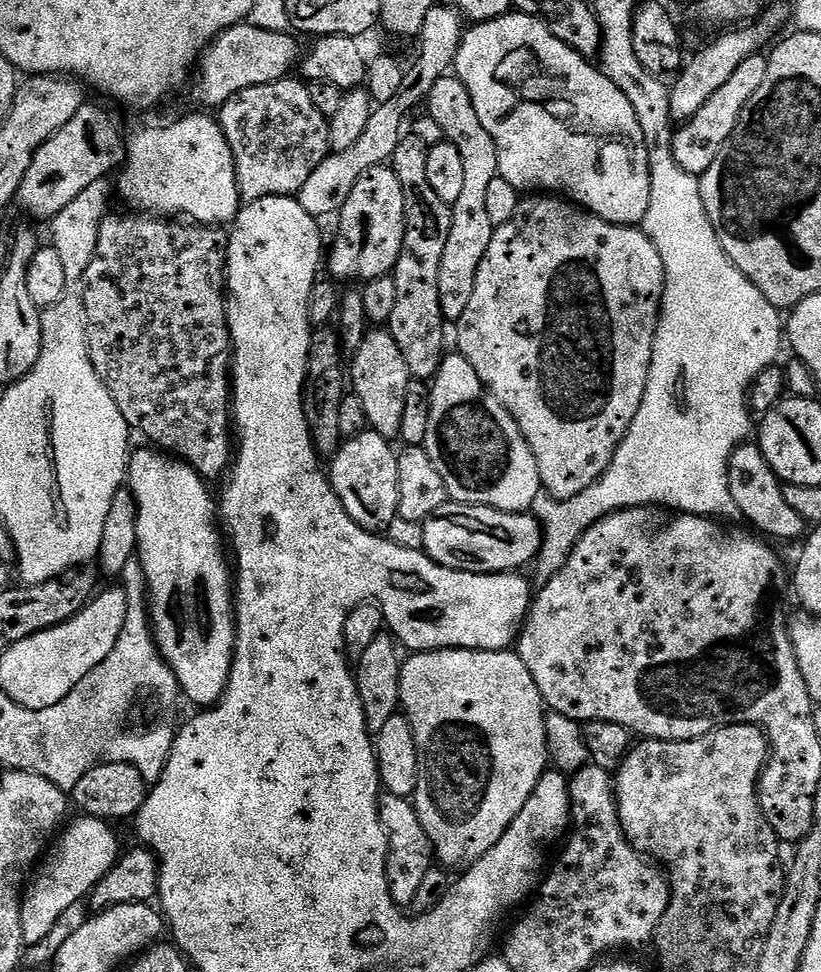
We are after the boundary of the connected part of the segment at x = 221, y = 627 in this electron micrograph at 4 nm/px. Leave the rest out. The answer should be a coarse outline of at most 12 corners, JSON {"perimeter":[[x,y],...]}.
{"perimeter":[[131,453],[156,644],[197,709],[236,654],[234,568],[205,477]]}

